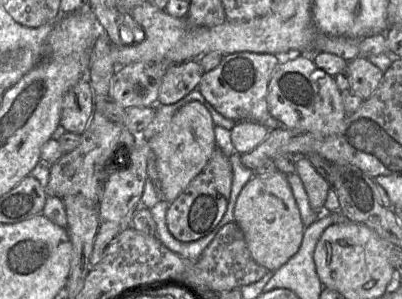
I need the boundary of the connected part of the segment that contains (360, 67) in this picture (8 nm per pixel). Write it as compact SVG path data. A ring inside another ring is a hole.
M360 55L347 62L350 89L363 100L370 97L379 86L384 72Z

